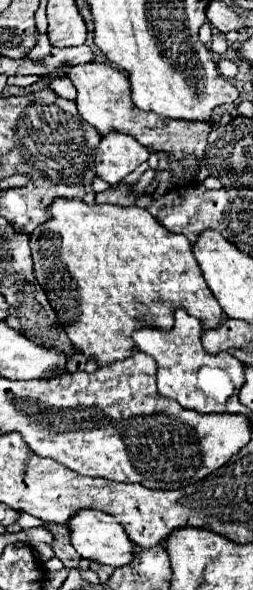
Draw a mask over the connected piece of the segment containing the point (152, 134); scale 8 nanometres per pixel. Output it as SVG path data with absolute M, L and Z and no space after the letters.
M82 63L82 65L62 65L62 69L78 91L76 105L78 105L80 117L86 123L90 123L94 129L98 129L102 135L106 135L112 129L128 133L128 135L136 137L144 147L150 147L154 151L172 153L180 163L188 153L202 159L202 153L206 149L206 137L212 131L206 123L200 123L200 121L198 123L196 121L174 121L174 119L160 117L156 113L140 111L130 99L128 75L118 71L118 69L112 69L110 65Z

